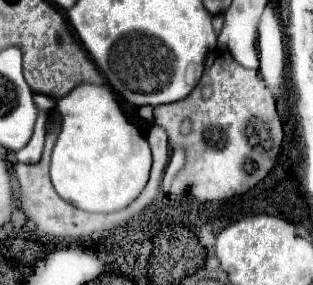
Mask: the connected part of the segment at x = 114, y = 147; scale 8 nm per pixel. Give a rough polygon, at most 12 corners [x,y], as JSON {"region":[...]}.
{"region":[[109,84],[71,90],[51,156],[57,194],[127,208],[151,148]]}

